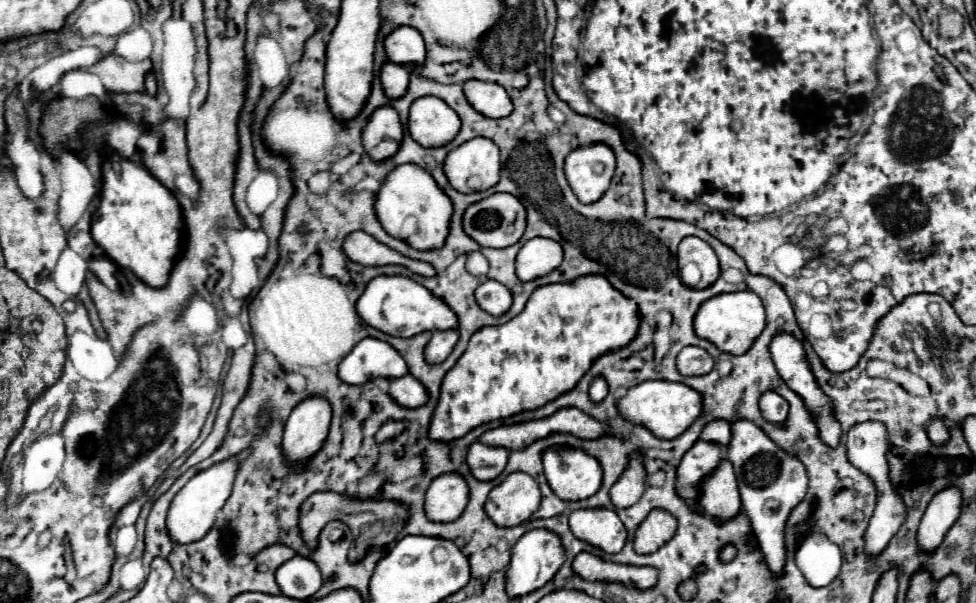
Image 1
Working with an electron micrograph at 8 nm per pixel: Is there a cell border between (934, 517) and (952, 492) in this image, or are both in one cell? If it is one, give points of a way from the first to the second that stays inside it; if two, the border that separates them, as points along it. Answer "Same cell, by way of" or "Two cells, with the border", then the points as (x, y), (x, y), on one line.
Same cell, by way of (941, 505)

